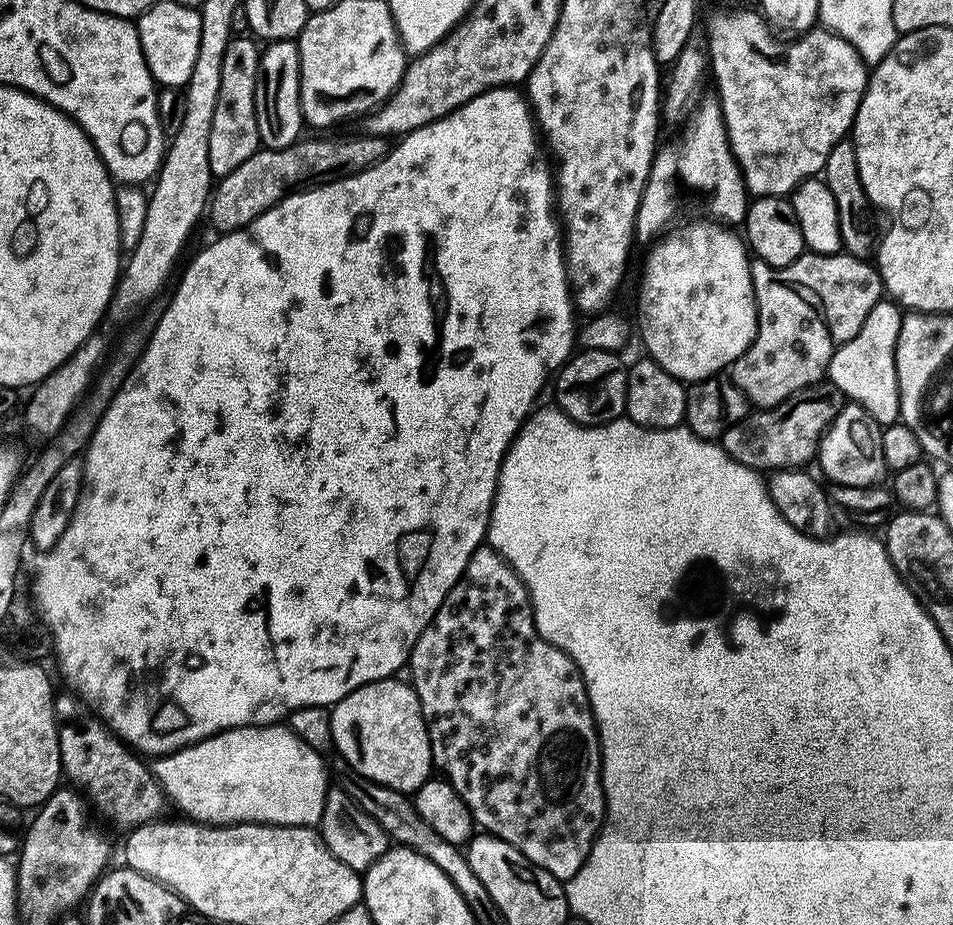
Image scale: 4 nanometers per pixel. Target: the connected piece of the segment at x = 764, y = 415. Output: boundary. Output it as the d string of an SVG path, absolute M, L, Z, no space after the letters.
M823 383L803 388L786 398L777 408L753 411L742 420L729 423L722 437L722 447L740 464L757 470L800 468L808 459L817 455L820 438L828 430L845 403L845 396Z

